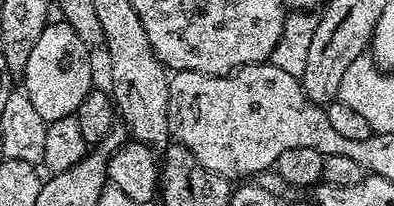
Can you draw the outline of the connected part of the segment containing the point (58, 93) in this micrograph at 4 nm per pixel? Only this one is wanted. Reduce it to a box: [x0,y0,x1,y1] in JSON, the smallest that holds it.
[24,20,94,124]

